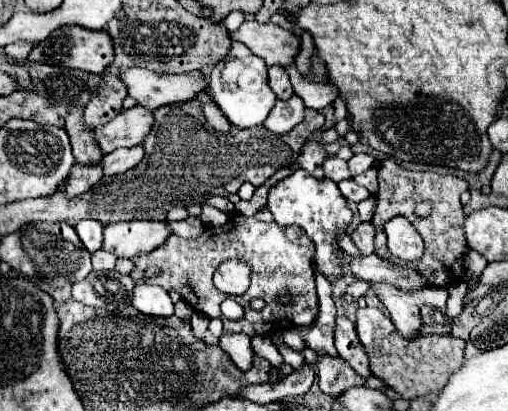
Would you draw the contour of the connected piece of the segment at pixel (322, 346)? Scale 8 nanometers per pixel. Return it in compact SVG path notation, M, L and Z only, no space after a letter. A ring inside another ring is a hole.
M315 273L315 281L317 281L317 293L319 293L319 317L313 325L298 326L299 335L311 351L319 355L339 357L333 345L333 329L335 329L337 311L331 297L331 285L321 273Z

